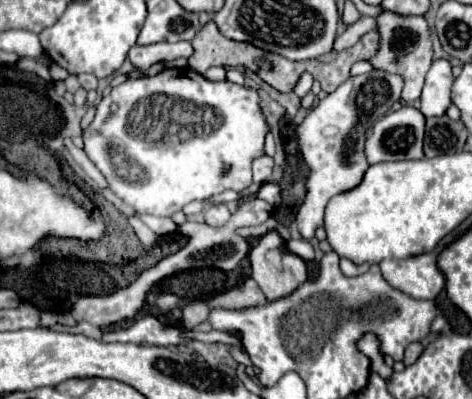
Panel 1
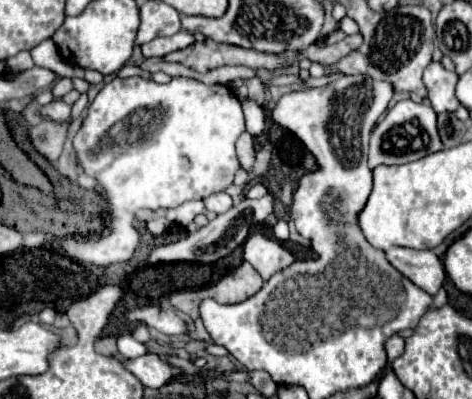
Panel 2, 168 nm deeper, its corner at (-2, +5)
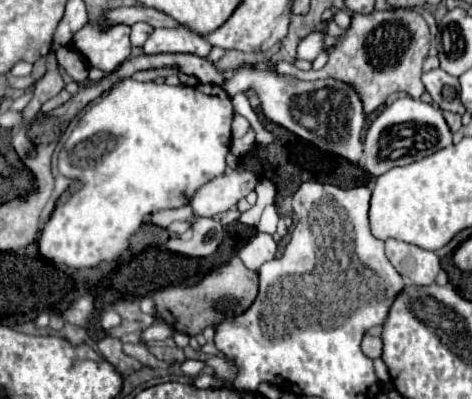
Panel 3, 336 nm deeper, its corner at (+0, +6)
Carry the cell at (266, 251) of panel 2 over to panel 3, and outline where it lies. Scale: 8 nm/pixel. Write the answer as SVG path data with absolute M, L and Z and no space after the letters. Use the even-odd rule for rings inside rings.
M255 234L241 250L239 250L239 258L243 260L243 264L249 270L259 270L259 266L267 260L273 260L277 252L277 244L273 240L271 234Z

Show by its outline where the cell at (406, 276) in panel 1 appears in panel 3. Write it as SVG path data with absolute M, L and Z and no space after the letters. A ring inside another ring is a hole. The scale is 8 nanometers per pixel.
M393 238L385 240L385 254L395 266L395 270L417 286L433 284L441 270L439 256L435 252L423 250L407 242L399 242Z

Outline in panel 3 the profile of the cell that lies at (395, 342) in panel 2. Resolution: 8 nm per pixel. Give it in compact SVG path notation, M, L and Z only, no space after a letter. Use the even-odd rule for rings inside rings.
M365 336L363 342L361 342L361 350L369 358L379 358L381 350L383 350L383 342L377 336Z

